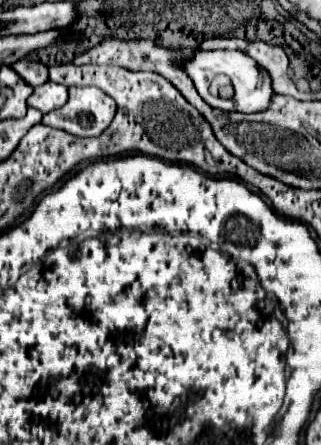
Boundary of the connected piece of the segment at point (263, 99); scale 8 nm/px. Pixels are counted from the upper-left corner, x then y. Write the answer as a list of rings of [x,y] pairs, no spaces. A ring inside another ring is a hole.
[[[200,47],[190,49],[190,55],[186,59],[180,59],[178,65],[188,73],[188,77],[194,81],[196,91],[200,93],[200,97],[216,109],[222,111],[240,111],[240,113],[256,113],[256,111],[264,111],[270,103],[270,97],[274,95],[272,87],[270,87],[270,77],[266,75],[264,69],[260,69],[256,65],[256,61],[240,51],[204,51]],[[224,73],[228,75],[230,83],[232,83],[232,97],[222,99],[220,91],[216,89],[216,75]]]

